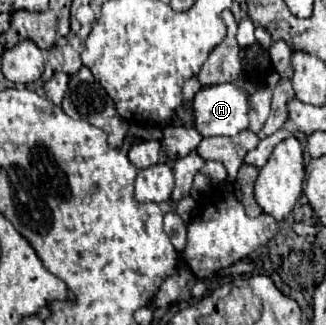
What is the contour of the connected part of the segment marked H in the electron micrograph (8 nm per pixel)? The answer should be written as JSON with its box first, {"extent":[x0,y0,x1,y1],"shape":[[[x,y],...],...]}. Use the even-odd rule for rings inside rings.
{"extent":[193,83,249,137],"shape":[[[233,83],[199,89],[193,99],[195,127],[203,137],[237,135],[249,125],[249,101]]]}

